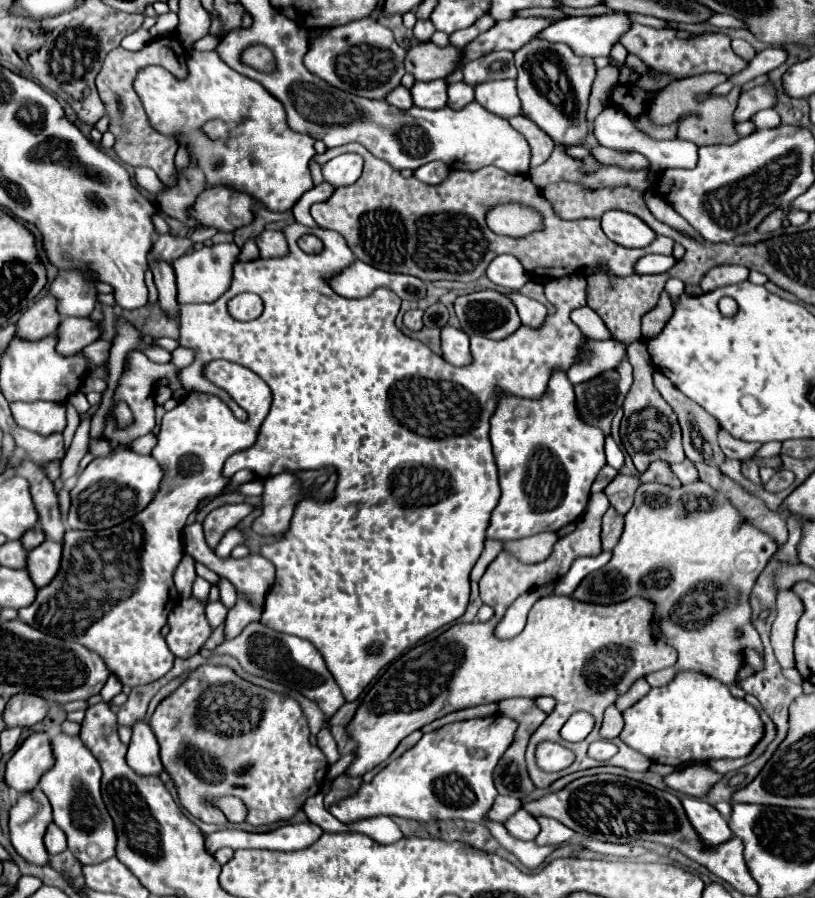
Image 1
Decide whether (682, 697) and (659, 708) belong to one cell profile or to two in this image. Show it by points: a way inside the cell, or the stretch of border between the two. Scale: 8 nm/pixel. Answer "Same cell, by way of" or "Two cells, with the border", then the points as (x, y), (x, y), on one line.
Same cell, by way of (668, 696)

